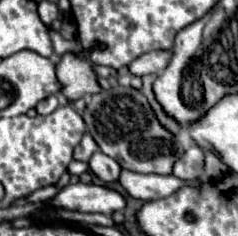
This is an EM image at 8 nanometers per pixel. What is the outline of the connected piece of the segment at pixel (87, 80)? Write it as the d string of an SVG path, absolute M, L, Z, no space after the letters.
M83 50L81 56L65 54L57 64L57 76L63 84L63 94L73 102L83 94L99 92L97 76L93 74L93 64L85 60L87 52Z

